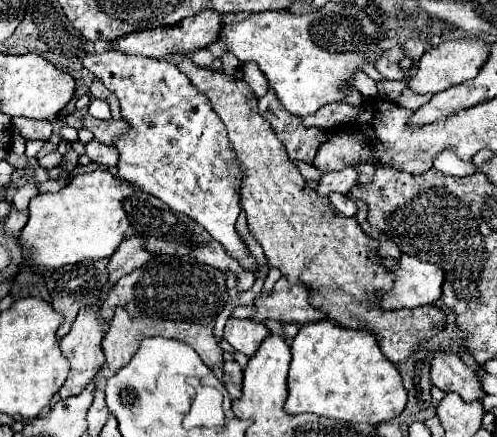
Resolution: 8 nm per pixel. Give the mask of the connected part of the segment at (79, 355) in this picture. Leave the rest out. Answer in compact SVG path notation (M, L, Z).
M101 302L97 306L93 306L93 308L89 308L89 310L81 310L79 316L75 318L75 322L73 322L71 332L61 340L61 352L71 362L69 376L67 376L65 384L59 390L61 398L69 398L69 396L81 394L83 388L93 380L93 376L105 364L105 356L103 356L103 348L101 348L101 340L103 340L103 334L105 334L105 326L103 326L101 316L99 316L99 306L101 306Z

